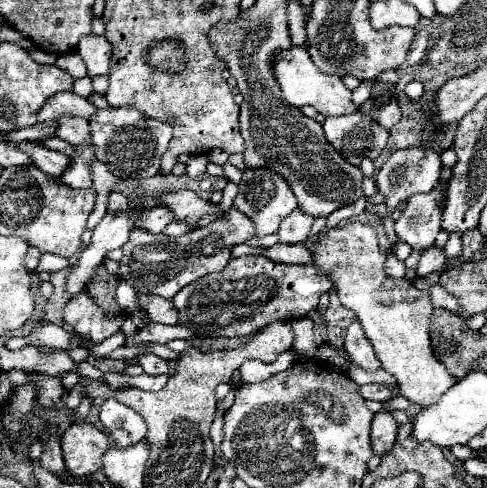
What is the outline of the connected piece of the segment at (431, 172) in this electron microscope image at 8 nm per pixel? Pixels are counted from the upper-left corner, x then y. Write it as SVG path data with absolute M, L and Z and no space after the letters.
M408 148L408 150L396 150L382 168L374 174L378 192L384 196L384 202L390 210L396 210L400 202L406 202L412 194L418 192L430 192L436 182L440 180L440 152L434 150L420 150L420 148Z

